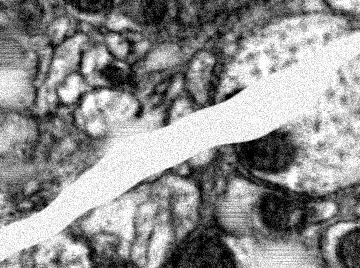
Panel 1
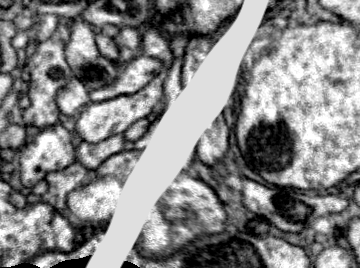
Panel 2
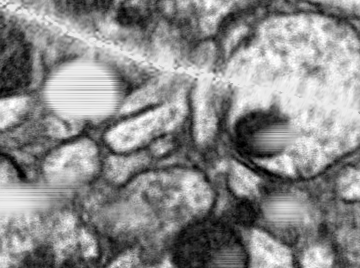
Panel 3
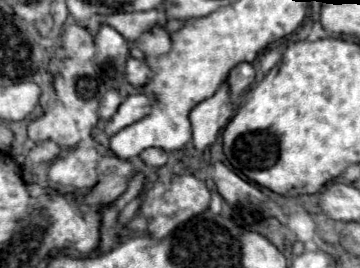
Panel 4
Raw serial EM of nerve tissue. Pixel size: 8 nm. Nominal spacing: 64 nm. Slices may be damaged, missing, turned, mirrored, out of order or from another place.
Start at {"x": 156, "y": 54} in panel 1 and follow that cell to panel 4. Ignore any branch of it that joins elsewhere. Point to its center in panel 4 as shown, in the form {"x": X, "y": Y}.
{"x": 135, "y": 107}

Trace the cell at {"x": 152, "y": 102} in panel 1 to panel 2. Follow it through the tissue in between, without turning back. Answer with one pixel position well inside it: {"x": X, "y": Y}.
{"x": 137, "y": 131}

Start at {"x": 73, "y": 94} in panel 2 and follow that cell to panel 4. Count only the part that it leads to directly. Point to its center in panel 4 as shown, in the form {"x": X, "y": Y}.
{"x": 112, "y": 100}

